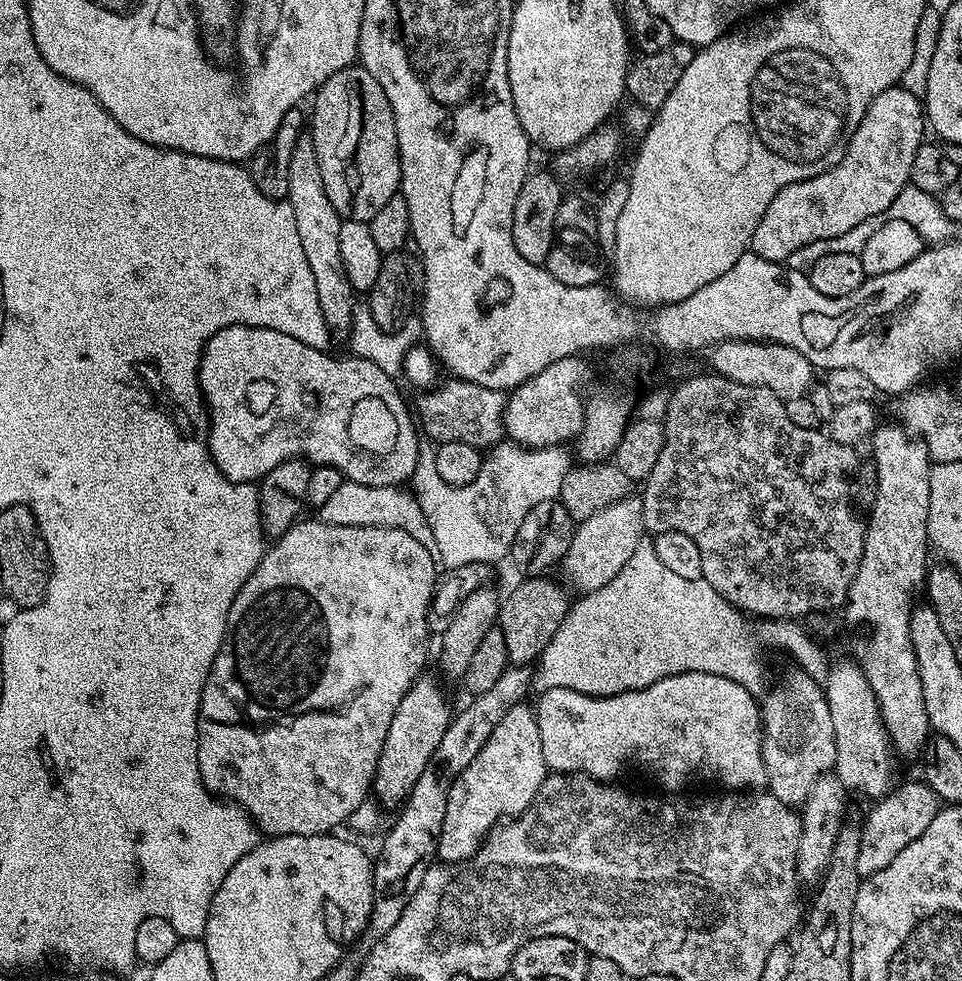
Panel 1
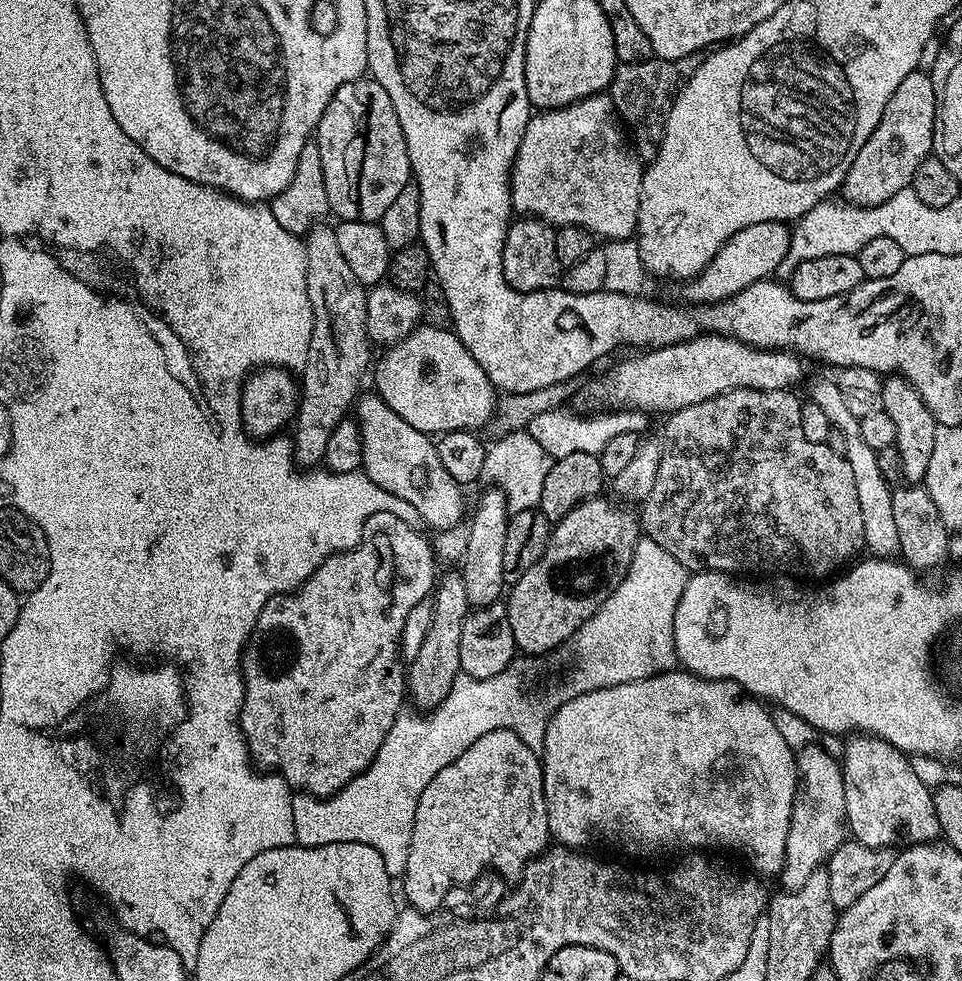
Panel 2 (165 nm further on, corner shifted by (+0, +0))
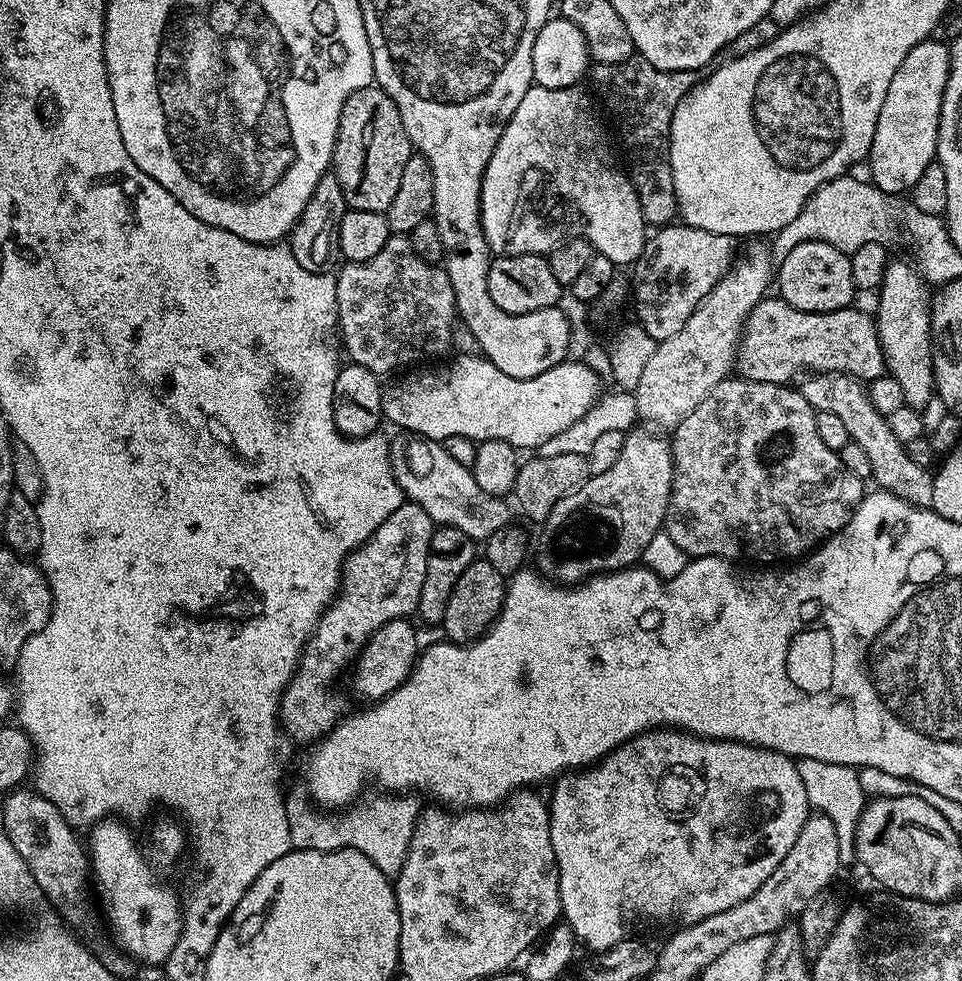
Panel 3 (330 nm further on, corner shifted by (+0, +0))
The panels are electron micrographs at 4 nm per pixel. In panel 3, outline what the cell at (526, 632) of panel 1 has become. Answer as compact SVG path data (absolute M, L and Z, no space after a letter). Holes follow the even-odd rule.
M633 427L624 437L622 454L618 454L614 466L597 476L589 475L585 484L566 494L566 498L550 510L542 522L544 533L540 536L540 553L535 564L549 581L561 586L579 584L593 576L633 567L643 557L650 538L663 529L672 489L672 445L660 436L663 435L651 427Z

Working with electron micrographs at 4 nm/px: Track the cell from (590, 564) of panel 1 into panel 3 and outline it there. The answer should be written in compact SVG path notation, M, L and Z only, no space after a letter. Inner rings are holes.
M764 242L749 244L752 245L745 252L743 249L742 255L718 282L718 286L714 286L714 290L710 290L710 294L702 298L694 314L686 318L686 326L682 326L678 334L659 341L650 360L643 367L634 397L637 414L645 425L656 430L674 430L682 422L682 418L686 418L686 414L690 414L690 410L694 410L694 406L698 406L698 402L702 402L702 398L706 398L706 394L710 394L710 390L718 386L718 382L729 379L736 363L736 349L740 347L744 319L748 317L750 310L754 310L754 306L758 306L760 300L765 299L767 292L764 291L767 290L768 283L771 285L774 280L774 261L769 245Z

